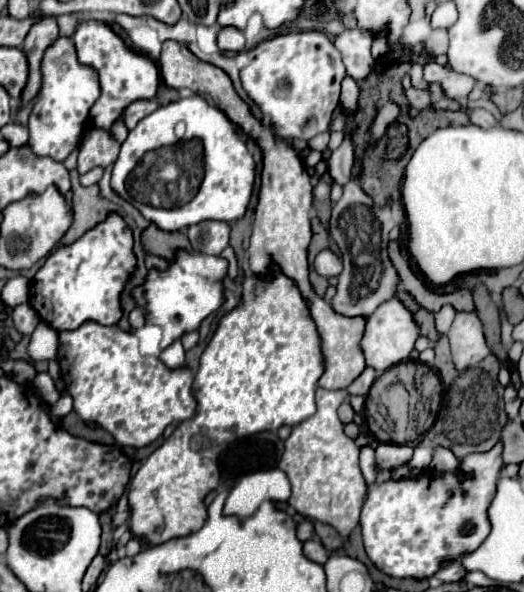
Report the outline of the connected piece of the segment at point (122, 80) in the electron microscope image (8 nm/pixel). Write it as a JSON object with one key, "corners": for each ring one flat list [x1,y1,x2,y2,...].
{"corners":[[82,20,72,36,78,62,84,66,90,66,98,72,100,90,102,96,96,100,96,104,90,110,90,120,94,128,102,128,106,132,112,130,114,122,122,118,124,110,136,102,136,100,150,100,156,96,158,90,158,68,156,64,144,56,134,52,124,44,124,40,106,24,100,20]]}

